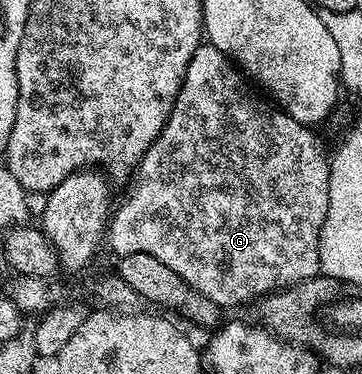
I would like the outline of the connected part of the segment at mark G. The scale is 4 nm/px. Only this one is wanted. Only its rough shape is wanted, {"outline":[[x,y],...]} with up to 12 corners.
{"outline":[[191,55],[107,245],[222,307],[318,276],[330,154]]}

